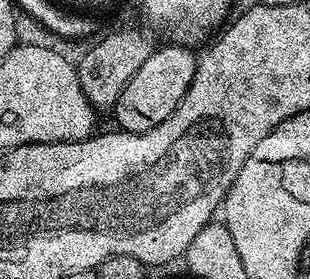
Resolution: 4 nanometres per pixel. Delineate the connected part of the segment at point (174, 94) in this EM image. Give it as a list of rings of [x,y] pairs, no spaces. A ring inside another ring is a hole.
[[[183,45],[157,46],[152,55],[147,57],[145,64],[132,77],[122,89],[114,108],[116,115],[115,126],[122,131],[149,131],[166,117],[176,112],[176,107],[182,101],[186,89],[190,89],[190,81],[196,72],[198,55],[195,50]]]

